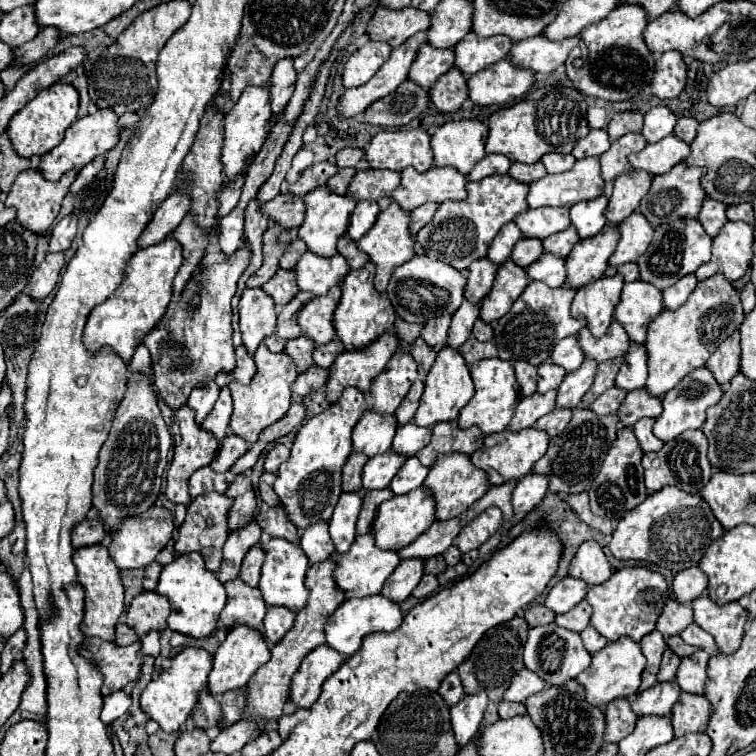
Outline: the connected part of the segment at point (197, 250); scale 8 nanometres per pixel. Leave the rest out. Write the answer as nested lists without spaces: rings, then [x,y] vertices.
[[[185,216],[183,222],[179,224],[179,228],[173,234],[175,234],[175,240],[179,244],[183,244],[183,266],[179,268],[179,272],[175,276],[175,282],[173,282],[173,292],[181,294],[185,284],[189,282],[191,274],[195,272],[203,252],[207,250],[207,246],[217,242],[219,228],[215,228],[211,232],[205,232],[199,226],[195,226],[191,216]]]

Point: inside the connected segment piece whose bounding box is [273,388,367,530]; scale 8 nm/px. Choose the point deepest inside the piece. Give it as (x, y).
(309, 484)

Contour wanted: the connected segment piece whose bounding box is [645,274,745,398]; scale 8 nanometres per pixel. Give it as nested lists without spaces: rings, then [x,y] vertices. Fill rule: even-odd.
[[[721,274],[699,282],[679,310],[663,310],[649,324],[645,338],[649,378],[645,390],[651,396],[665,396],[689,372],[705,366],[715,348],[741,326],[743,318],[745,312],[739,300],[739,292]]]

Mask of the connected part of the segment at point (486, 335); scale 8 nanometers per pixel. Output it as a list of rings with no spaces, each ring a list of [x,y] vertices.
[[[475,320],[475,328],[473,328],[473,336],[479,342],[487,342],[493,338],[493,328],[489,324],[485,324],[483,320]]]

